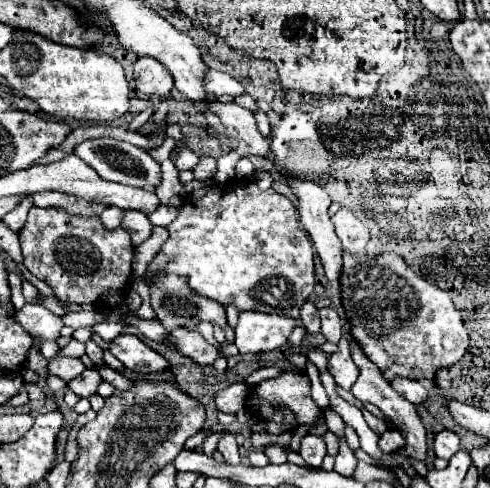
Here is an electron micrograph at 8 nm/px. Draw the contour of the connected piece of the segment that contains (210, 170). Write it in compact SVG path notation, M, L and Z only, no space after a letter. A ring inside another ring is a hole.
M201 156L199 164L197 164L191 172L193 172L195 180L199 180L199 182L211 180L213 174L215 174L215 158L211 158L211 156Z

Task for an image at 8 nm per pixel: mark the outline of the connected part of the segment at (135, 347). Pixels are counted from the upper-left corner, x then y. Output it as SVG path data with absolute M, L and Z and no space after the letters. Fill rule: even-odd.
M119 334L109 344L109 350L117 360L123 362L123 366L143 372L143 374L169 368L169 362L161 354L145 346L135 334Z

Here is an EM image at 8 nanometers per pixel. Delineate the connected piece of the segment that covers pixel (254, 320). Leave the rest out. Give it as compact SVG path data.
M241 312L239 324L235 328L235 346L241 354L277 350L287 342L295 328L297 322L287 316Z

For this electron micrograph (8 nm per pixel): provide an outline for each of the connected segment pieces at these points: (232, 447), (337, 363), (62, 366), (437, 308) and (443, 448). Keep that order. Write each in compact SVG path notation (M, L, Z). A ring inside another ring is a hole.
M233 434L223 436L223 438L219 440L219 444L217 444L217 452L221 452L221 454L223 454L223 460L229 462L229 464L239 464L239 462L241 462L241 456L239 456L237 448L239 448L239 446L237 446Z
M345 338L339 340L337 344L337 352L333 352L329 356L329 372L333 374L335 382L345 388L345 390L351 390L351 386L355 384L357 376L359 376L359 368L355 366L355 362L351 360L351 354L349 354L349 342Z
M55 356L49 360L47 364L47 374L59 376L63 382L73 380L75 376L79 376L85 370L85 364L79 358L63 358L63 356Z
M343 252L341 296L353 324L353 338L363 346L367 358L379 366L385 380L395 376L435 378L439 368L453 366L469 346L469 334L449 294L417 276L395 252L375 258ZM373 306L377 306L377 312L363 312Z
M441 430L433 438L433 452L437 458L449 460L459 450L459 436L449 430Z

